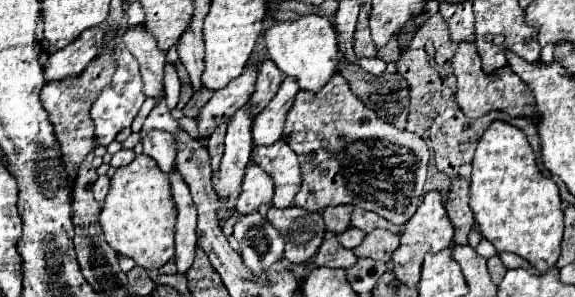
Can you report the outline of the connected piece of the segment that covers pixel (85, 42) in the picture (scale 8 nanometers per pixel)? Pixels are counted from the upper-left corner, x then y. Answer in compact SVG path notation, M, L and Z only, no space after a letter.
M103 27L87 29L73 43L51 53L47 59L47 65L43 69L47 83L61 81L65 77L75 77L75 75L83 73L83 69L89 65L89 61L93 61L97 57L99 47L103 45L101 43L103 35L105 35Z

